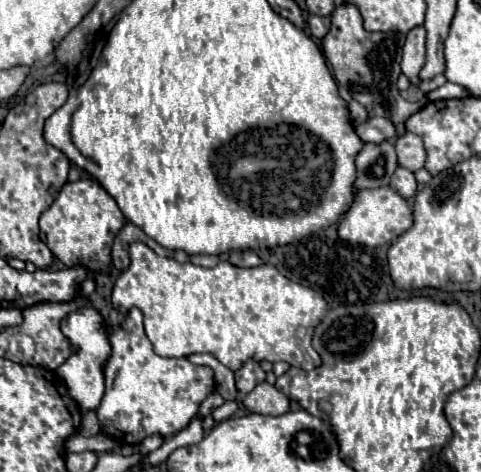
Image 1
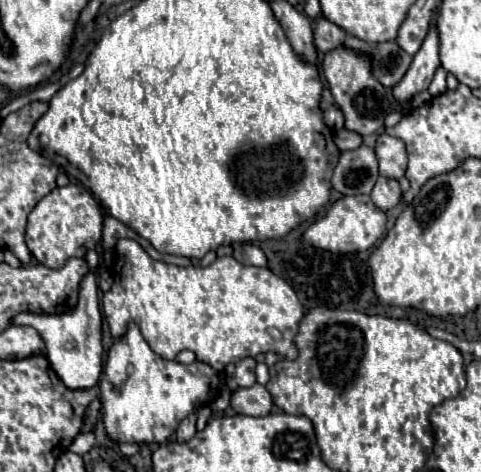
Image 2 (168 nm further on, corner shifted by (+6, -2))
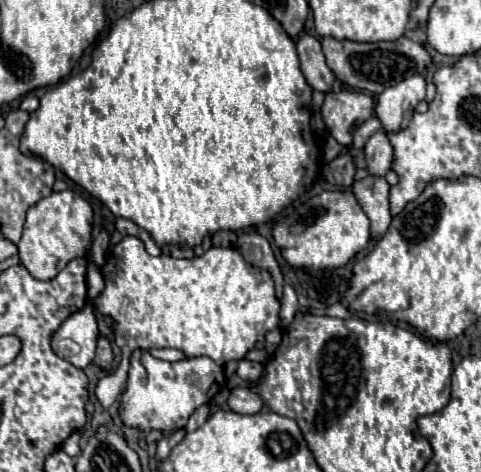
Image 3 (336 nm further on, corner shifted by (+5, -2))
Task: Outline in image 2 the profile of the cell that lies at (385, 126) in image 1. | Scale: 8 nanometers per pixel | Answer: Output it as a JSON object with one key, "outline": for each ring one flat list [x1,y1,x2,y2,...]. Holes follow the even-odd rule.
{"outline":[[340,129,336,135,334,135,334,143,340,151,348,151,348,149,356,149,362,145,362,137,354,131,348,131,348,129]]}

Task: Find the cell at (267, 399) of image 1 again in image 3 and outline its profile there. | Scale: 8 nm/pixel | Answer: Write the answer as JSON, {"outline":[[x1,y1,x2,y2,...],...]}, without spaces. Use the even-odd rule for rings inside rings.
{"outline":[[249,387,233,389,227,403,235,413,243,413,243,415,255,415,263,409,261,397,255,391,251,391]]}

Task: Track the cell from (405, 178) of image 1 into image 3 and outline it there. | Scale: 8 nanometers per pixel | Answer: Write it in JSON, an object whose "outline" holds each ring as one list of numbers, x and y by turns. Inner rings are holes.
{"outline":[[367,175,365,179,353,185,353,193,359,199,359,205,371,219,373,237,381,237,391,225,389,189,391,185,385,181,385,177,377,177,377,175]]}

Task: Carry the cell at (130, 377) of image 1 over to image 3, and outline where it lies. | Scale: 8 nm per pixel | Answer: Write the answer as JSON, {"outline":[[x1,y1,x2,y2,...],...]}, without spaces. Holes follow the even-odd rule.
{"outline":[[137,349,131,355,131,369,121,395,119,415,127,427,135,427,145,433,151,429,157,429,163,433,175,431,185,427,191,413,197,407,209,403,215,397,215,393,219,393,223,387,225,387,223,367,219,367,207,357,169,363,153,357,145,349],[137,361,139,361,139,367,137,367]]}

